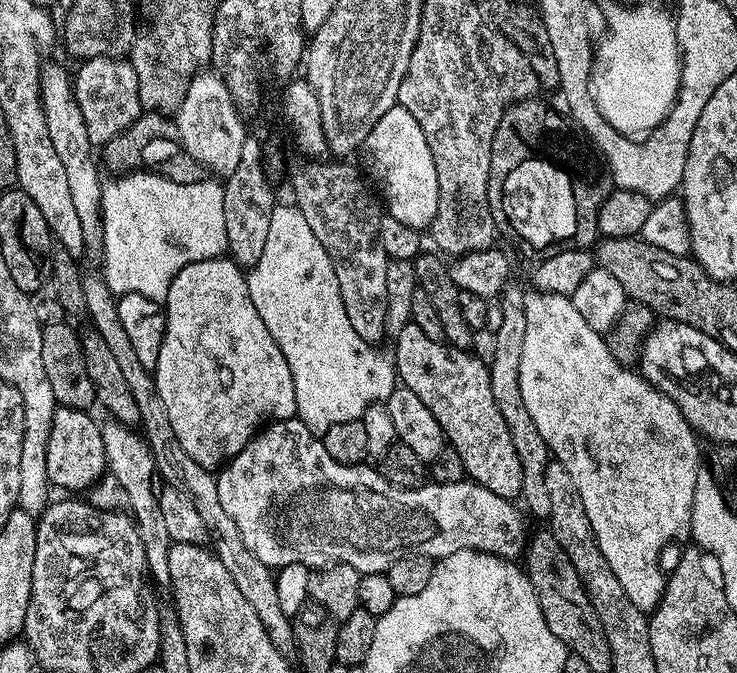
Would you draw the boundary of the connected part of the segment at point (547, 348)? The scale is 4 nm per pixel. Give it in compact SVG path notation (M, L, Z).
M537 290L532 294L525 298L522 307L524 333L522 354L518 358L518 386L524 409L526 414L530 414L538 434L542 434L555 463L561 464L566 474L570 474L586 510L596 545L602 550L610 570L614 570L614 578L622 582L622 590L628 595L628 601L641 612L651 613L664 593L666 579L665 573L660 573L656 565L656 555L667 544L681 539L679 534L672 534L674 524L668 522L670 510L674 510L672 516L676 516L676 510L680 510L680 494L676 494L678 490L672 474L668 474L670 478L666 482L668 494L654 494L654 482L646 476L640 476L640 466L636 462L642 458L644 464L646 458L654 458L656 464L658 454L658 460L664 458L662 462L670 470L682 460L682 456L692 464L694 458L702 458L702 448L696 445L697 433L692 431L688 419L670 398L652 387L639 371L619 364L612 357L607 339L592 329L586 318L578 314L578 310L574 310L567 295Z

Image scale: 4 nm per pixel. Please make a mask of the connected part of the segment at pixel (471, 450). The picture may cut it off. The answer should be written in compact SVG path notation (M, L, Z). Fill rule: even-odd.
M408 322L396 336L394 372L399 383L413 391L437 420L445 441L450 446L452 443L464 467L463 475L473 484L480 484L494 494L516 498L524 487L522 466L508 427L492 397L487 363L471 354L471 351L431 340L415 323Z

